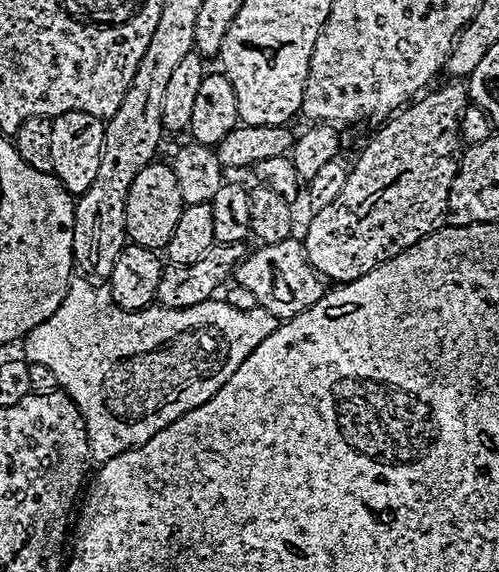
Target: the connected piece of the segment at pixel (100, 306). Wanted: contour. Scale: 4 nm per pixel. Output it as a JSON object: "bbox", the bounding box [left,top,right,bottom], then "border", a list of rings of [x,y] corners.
{"bbox":[20,275,280,462],"border":[[[75,275],[64,294],[64,302],[56,306],[56,314],[33,328],[20,347],[26,351],[24,356],[30,364],[48,366],[56,374],[59,389],[80,409],[86,419],[90,455],[98,462],[111,460],[116,454],[124,454],[124,450],[148,442],[152,434],[164,430],[164,426],[176,422],[188,410],[196,410],[196,406],[208,402],[236,374],[240,362],[280,323],[268,310],[259,307],[236,310],[222,298],[211,298],[187,308],[151,306],[139,312],[125,312],[94,284],[97,283],[85,275]]]}

